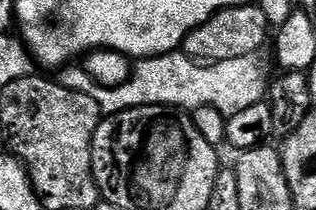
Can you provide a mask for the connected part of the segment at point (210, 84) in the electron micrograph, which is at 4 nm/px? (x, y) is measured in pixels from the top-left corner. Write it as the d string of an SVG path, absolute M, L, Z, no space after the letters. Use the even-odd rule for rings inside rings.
M181 51L167 53L165 57L147 57L139 60L131 68L130 77L124 84L115 89L95 88L92 96L103 114L123 113L125 109L135 109L145 105L160 105L178 109L198 109L201 105L207 105L223 115L244 113L253 110L258 100L265 98L268 93L268 77L262 74L258 66L259 58L256 55L241 56L240 59L228 59L216 61L210 64L195 63Z

